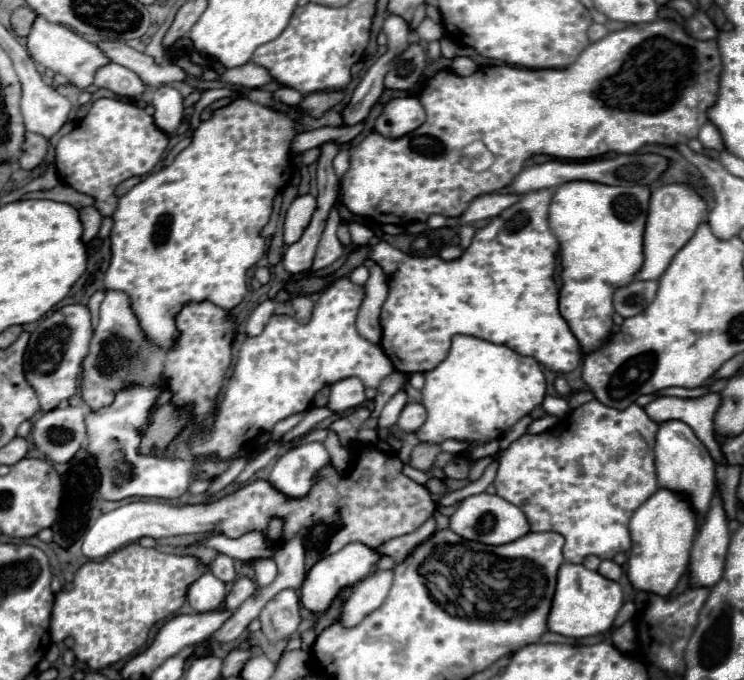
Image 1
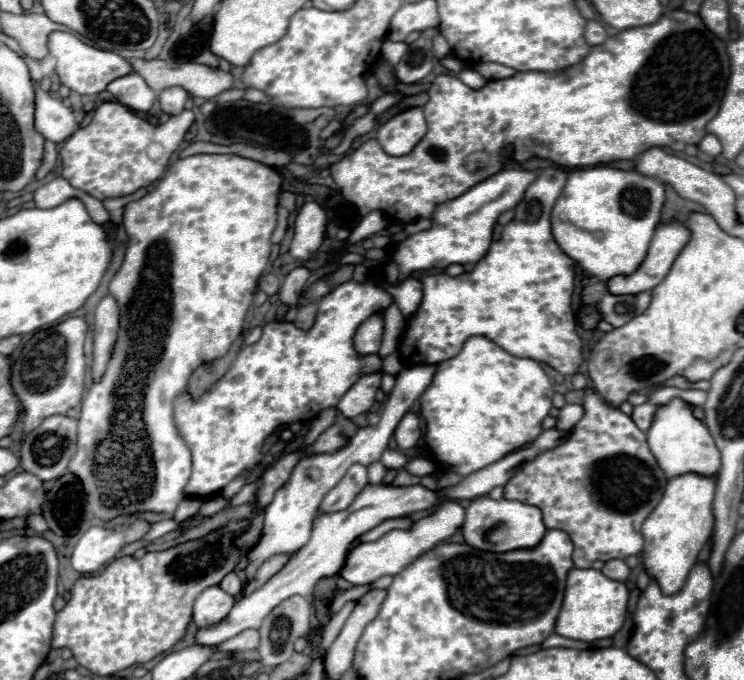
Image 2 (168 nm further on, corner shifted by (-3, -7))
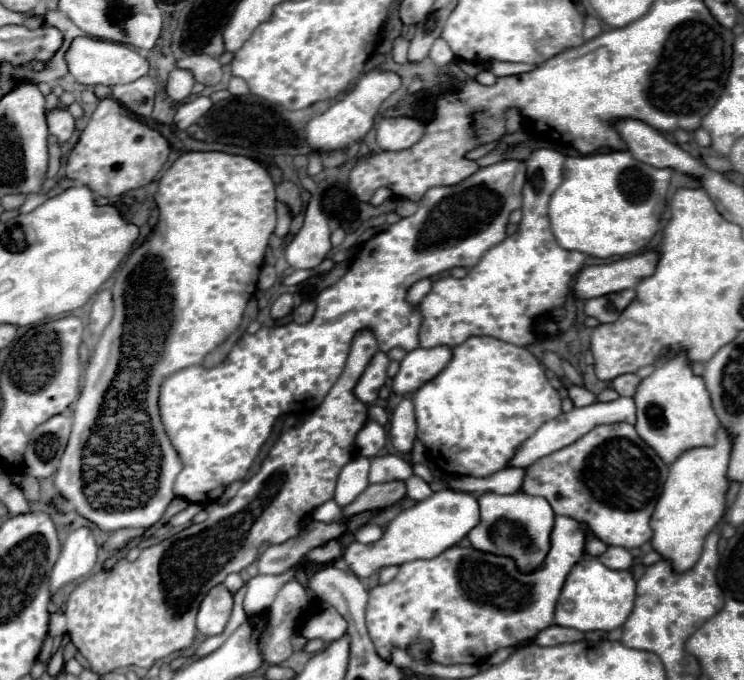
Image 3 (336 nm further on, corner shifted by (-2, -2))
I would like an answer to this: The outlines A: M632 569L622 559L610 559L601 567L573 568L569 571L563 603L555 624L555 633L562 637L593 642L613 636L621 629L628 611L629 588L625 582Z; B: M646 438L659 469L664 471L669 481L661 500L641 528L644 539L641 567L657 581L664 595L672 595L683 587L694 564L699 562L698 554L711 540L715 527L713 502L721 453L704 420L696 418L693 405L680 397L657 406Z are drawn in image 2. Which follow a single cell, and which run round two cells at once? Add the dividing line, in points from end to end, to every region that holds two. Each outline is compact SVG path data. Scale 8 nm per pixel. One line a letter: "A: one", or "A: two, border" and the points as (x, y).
A: two, border (600, 568), (609, 578), (624, 582)
B: two, border (716, 476), (714, 474), (706, 476), (691, 471), (677, 474), (669, 479)

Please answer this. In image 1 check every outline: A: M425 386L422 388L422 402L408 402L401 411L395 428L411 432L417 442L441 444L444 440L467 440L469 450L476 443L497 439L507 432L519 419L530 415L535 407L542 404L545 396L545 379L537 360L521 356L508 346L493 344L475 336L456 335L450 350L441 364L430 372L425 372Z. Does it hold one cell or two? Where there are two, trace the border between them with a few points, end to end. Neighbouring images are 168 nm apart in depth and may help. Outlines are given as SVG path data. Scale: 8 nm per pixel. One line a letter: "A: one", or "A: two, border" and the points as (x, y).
A: two, border (421, 402), (425, 408), (426, 416), (414, 434)

